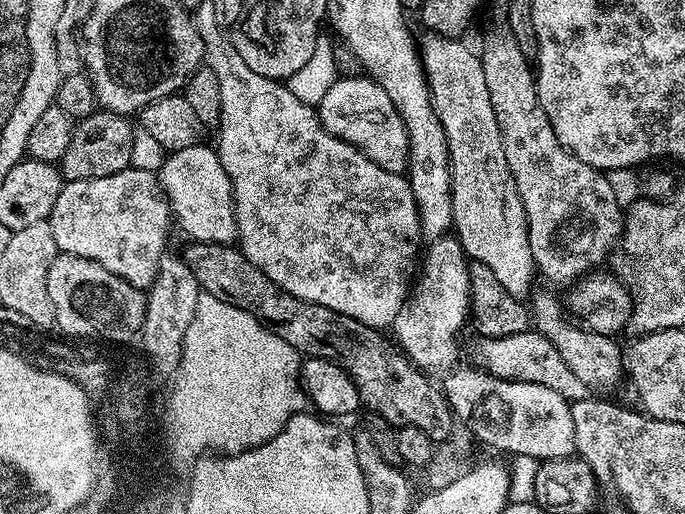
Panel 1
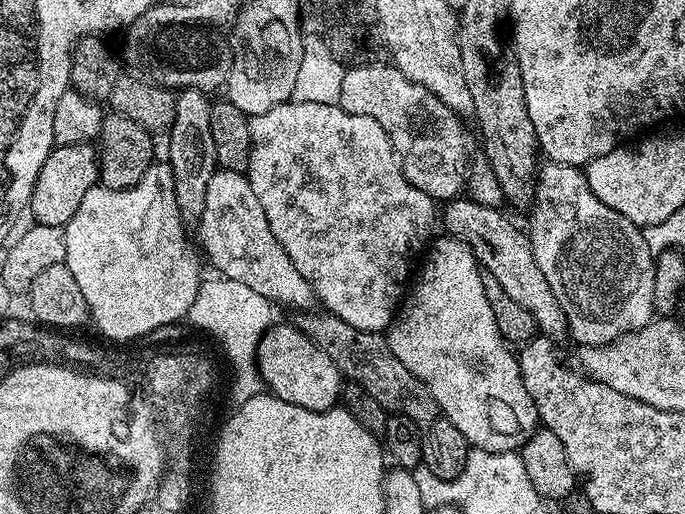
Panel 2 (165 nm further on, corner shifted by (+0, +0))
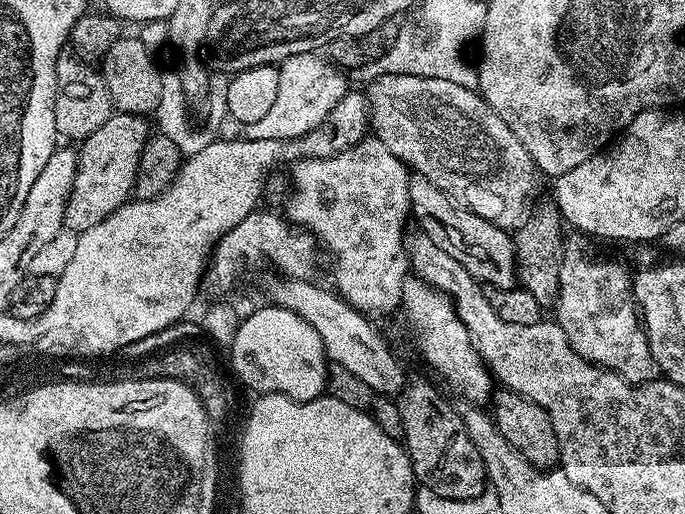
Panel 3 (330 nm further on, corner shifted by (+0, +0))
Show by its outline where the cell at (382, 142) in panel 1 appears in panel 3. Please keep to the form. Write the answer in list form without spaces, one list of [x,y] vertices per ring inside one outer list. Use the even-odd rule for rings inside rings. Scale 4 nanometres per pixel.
[[[390,74],[371,81],[367,85],[366,95],[375,139],[381,140],[386,150],[408,165],[415,175],[425,176],[457,205],[486,218],[486,222],[494,222],[494,226],[509,234],[533,219],[538,208],[536,191],[542,181],[541,173],[526,146],[514,138],[514,130],[510,130],[510,126],[506,126],[506,122],[494,114],[492,107],[476,88],[458,86],[458,82],[446,82],[446,78]]]

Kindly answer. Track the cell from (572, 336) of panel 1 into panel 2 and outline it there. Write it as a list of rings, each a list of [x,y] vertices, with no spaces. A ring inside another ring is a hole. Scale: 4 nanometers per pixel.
[[[471,198],[449,200],[442,208],[443,231],[470,246],[481,269],[494,274],[494,278],[498,278],[498,286],[502,286],[514,302],[519,302],[533,316],[537,333],[549,338],[565,335],[568,332],[566,314],[558,298],[554,298],[554,290],[550,290],[546,274],[542,274],[542,270],[538,270],[538,262],[534,262],[534,250],[528,241],[527,231],[521,225],[519,228],[514,221],[507,220],[502,213],[500,208],[479,204]]]

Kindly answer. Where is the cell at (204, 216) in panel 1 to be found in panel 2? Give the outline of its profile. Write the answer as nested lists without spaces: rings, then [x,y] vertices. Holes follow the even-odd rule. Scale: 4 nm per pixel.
[[[220,168],[208,183],[208,201],[201,214],[199,247],[203,255],[217,268],[225,280],[242,282],[250,290],[262,294],[262,298],[271,300],[273,305],[293,304],[296,310],[308,310],[313,307],[314,293],[312,284],[302,274],[274,238],[270,222],[266,222],[266,213],[243,172]]]

